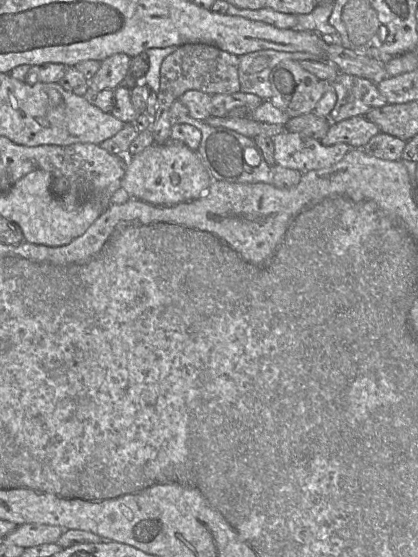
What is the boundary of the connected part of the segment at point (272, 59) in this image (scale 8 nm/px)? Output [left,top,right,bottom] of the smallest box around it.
[238,49,321,101]

